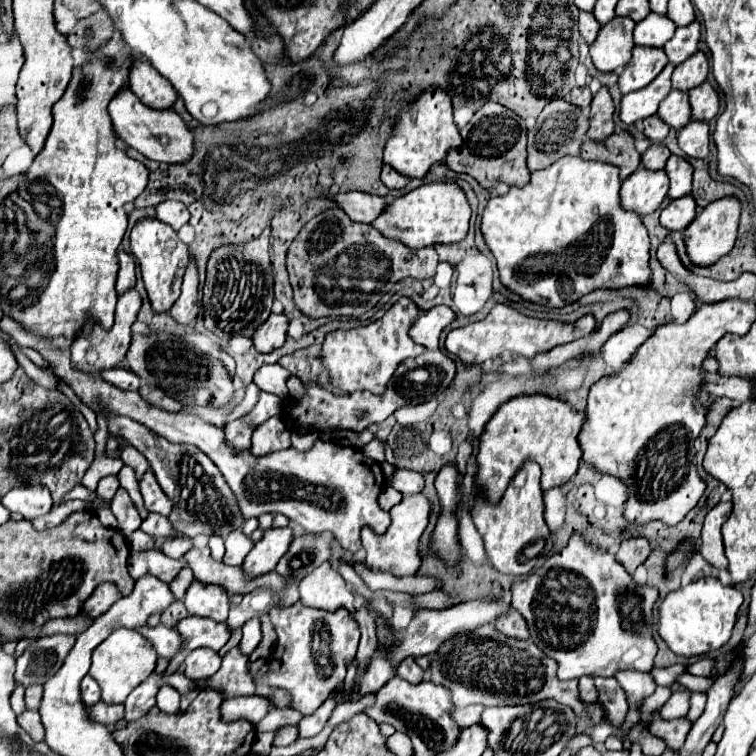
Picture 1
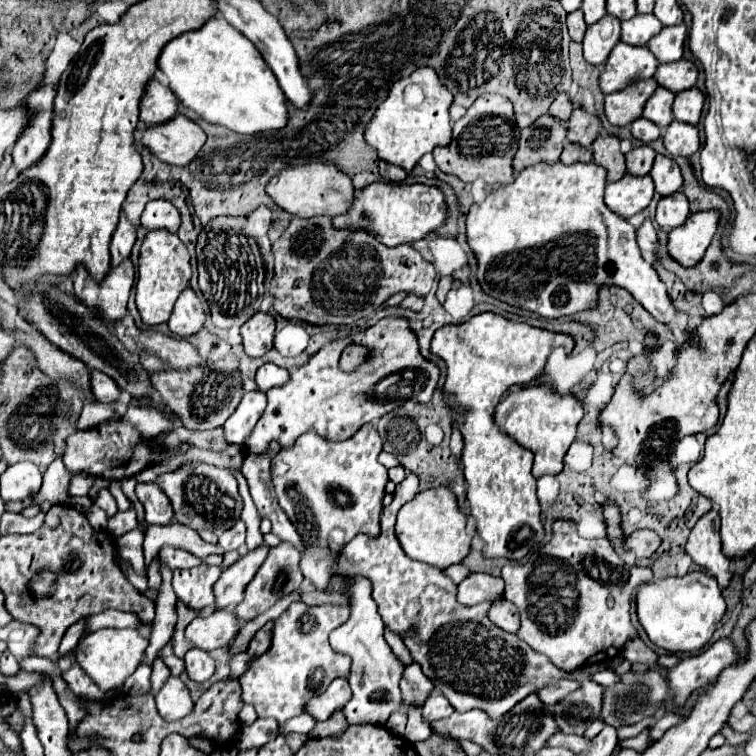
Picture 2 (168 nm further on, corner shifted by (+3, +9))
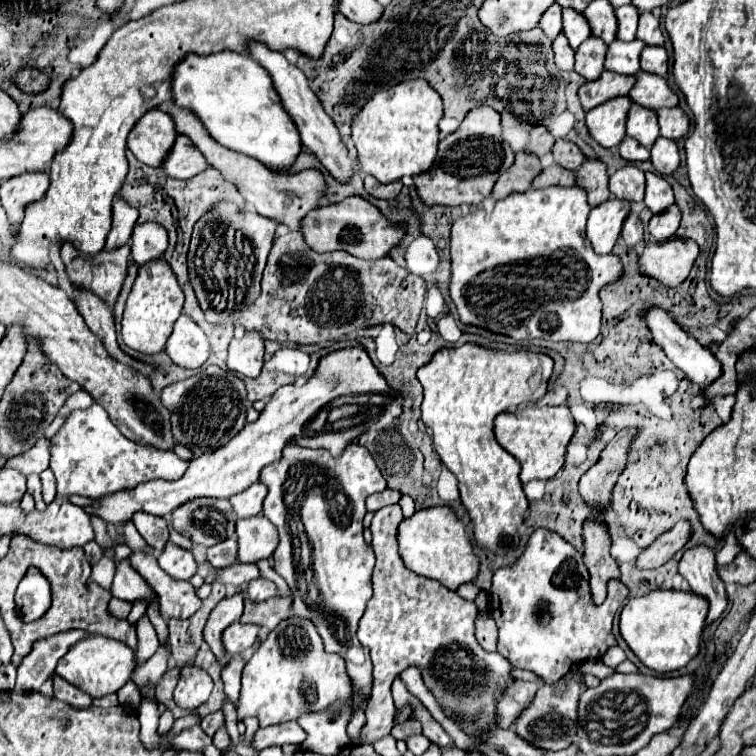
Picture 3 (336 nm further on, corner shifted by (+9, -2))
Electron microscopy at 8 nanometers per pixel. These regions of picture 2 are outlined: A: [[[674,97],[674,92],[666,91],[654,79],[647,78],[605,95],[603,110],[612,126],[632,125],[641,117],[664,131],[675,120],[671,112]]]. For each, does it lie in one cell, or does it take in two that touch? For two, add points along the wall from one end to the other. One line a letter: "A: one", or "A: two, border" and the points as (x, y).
A: two, border (658, 86), (642, 105), (641, 117)

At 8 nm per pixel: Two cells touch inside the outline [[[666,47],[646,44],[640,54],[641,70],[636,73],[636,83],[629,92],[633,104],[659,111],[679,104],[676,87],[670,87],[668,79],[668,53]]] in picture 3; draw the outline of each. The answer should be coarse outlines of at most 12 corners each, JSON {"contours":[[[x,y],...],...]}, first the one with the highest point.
{"contours":[[[646,44],[640,67],[648,74],[666,78],[666,47]],[[636,73],[633,104],[659,111],[679,104],[668,79]]]}

